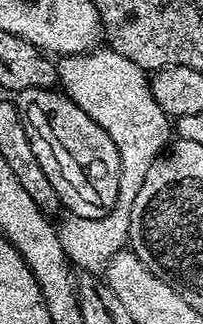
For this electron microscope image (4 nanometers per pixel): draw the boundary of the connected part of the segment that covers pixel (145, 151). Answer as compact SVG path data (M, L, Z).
M95 48L86 54L59 57L56 65L61 89L77 106L84 108L84 112L88 112L88 116L92 116L92 120L96 120L96 124L108 132L108 136L112 136L120 156L120 188L114 207L99 218L67 213L66 219L62 223L59 221L56 226L66 259L79 271L98 276L105 271L108 260L112 260L116 252L127 249L132 204L136 204L136 195L144 185L148 168L152 168L154 161L171 141L172 122L152 96L147 71L132 64L128 56L120 56L120 52Z

